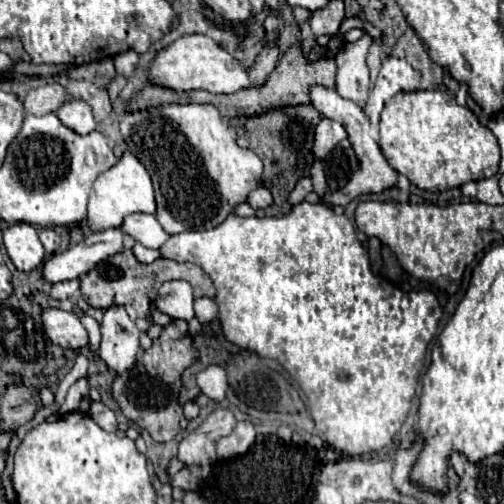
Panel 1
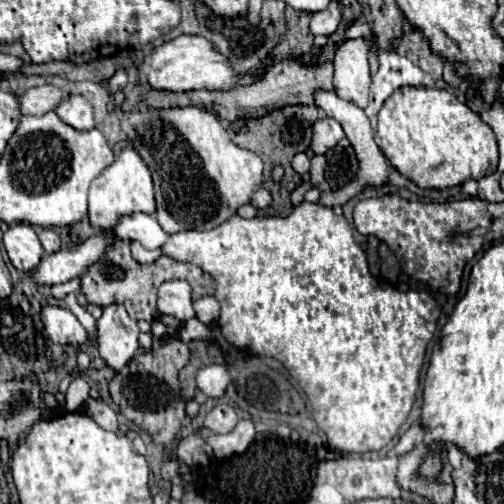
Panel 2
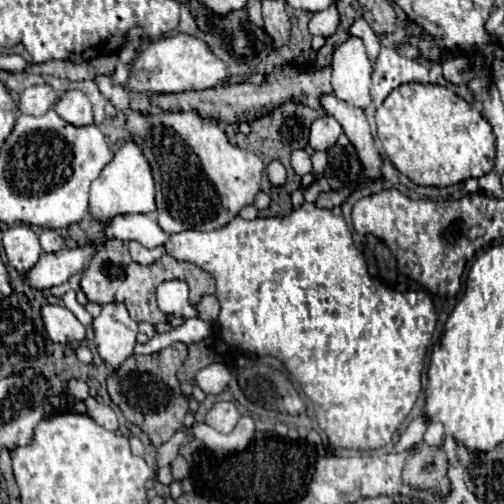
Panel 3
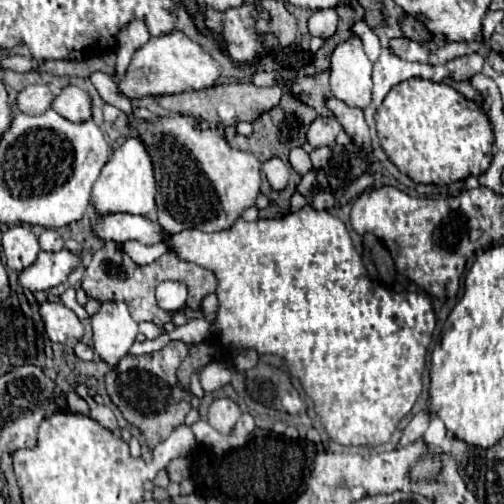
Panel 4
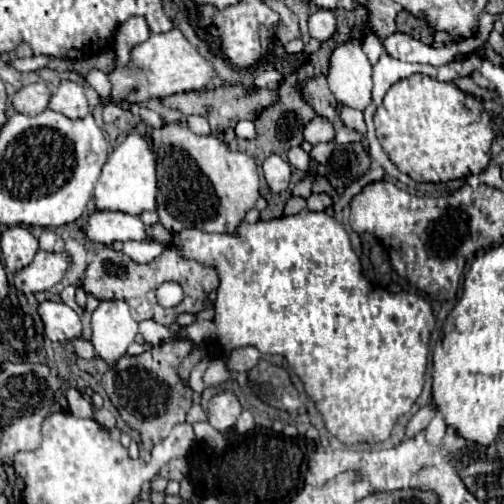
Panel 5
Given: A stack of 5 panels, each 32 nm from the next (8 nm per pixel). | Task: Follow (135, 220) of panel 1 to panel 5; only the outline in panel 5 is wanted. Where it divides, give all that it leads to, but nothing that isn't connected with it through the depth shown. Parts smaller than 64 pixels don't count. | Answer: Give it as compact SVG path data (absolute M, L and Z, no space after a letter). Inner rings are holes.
M94 212L88 216L86 222L86 236L102 242L102 244L112 244L112 242L126 242L126 240L138 240L138 242L152 242L148 236L148 224L142 222L138 216L124 214L124 212Z

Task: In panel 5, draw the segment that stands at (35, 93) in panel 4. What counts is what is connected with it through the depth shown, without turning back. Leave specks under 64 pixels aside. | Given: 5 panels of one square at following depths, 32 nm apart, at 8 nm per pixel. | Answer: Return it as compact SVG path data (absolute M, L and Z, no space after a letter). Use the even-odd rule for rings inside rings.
M28 84L16 92L12 104L18 112L28 114L28 116L36 116L48 108L50 96L52 94L48 92L46 84Z

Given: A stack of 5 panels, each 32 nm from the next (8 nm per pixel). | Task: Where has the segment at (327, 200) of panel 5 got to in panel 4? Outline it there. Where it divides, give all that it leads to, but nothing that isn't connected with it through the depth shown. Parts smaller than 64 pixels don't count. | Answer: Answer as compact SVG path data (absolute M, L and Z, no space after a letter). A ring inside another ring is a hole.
M320 192L320 194L316 194L314 196L314 202L312 202L312 206L314 208L318 208L318 210L328 210L328 208L332 208L332 206L336 206L336 202L338 202L338 196L336 194L330 194L330 192Z

